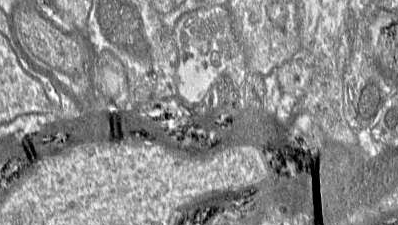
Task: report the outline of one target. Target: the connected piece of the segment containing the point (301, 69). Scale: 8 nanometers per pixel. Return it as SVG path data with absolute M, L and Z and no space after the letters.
M301 49L290 61L277 67L277 79L282 93L301 98L307 91L312 79L312 67L315 57Z

